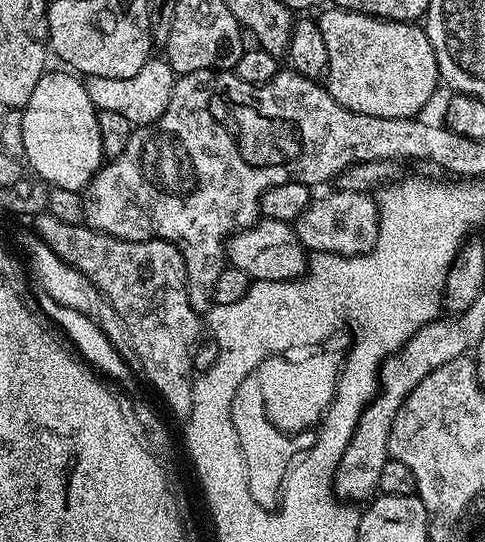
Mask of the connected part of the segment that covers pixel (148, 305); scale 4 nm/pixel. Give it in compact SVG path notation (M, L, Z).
M47 212L35 215L34 222L37 236L46 244L50 244L50 249L59 258L66 260L70 268L86 276L86 280L90 280L94 288L102 292L102 296L106 296L106 300L122 320L124 331L130 336L130 344L136 353L136 362L148 377L147 385L168 405L169 411L185 415L194 381L192 353L200 342L202 318L190 308L190 300L186 296L188 277L180 249L173 242L166 242L162 238L151 238L145 242L122 240L104 234L87 224L66 224L66 220L58 220L58 216Z

